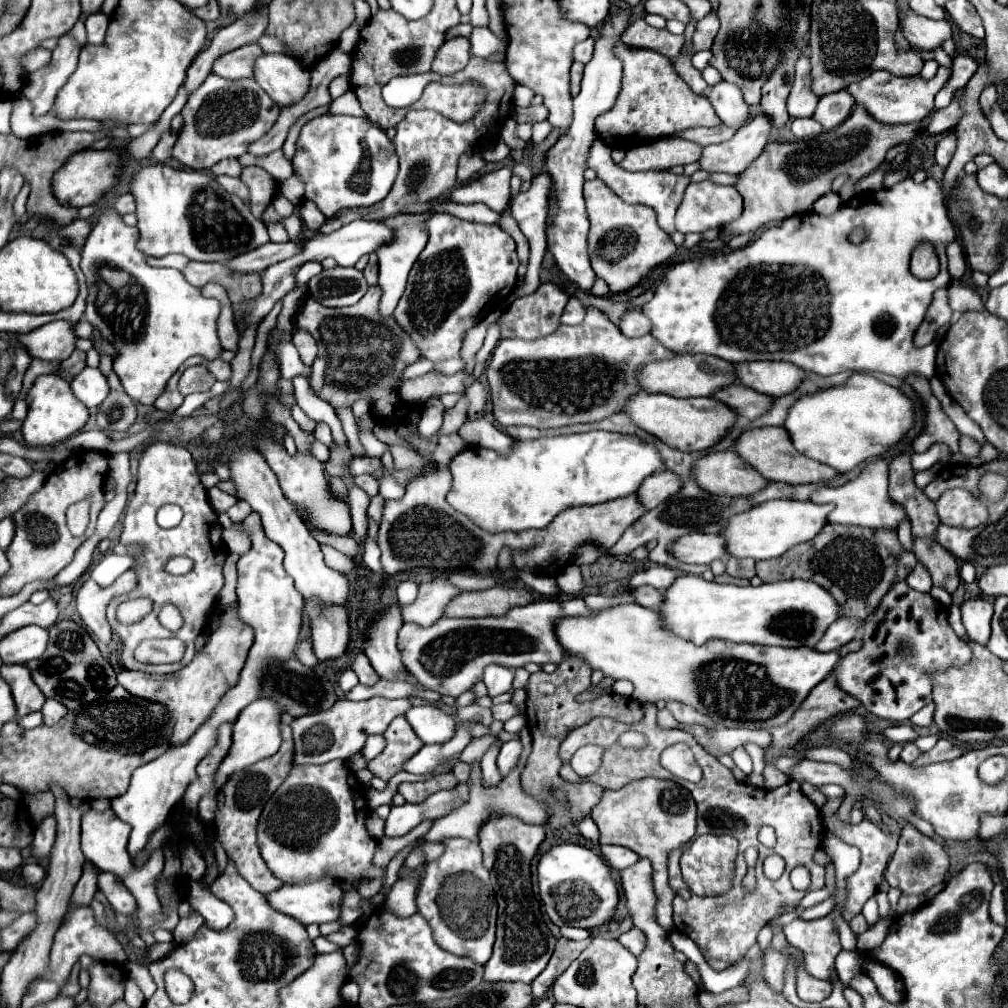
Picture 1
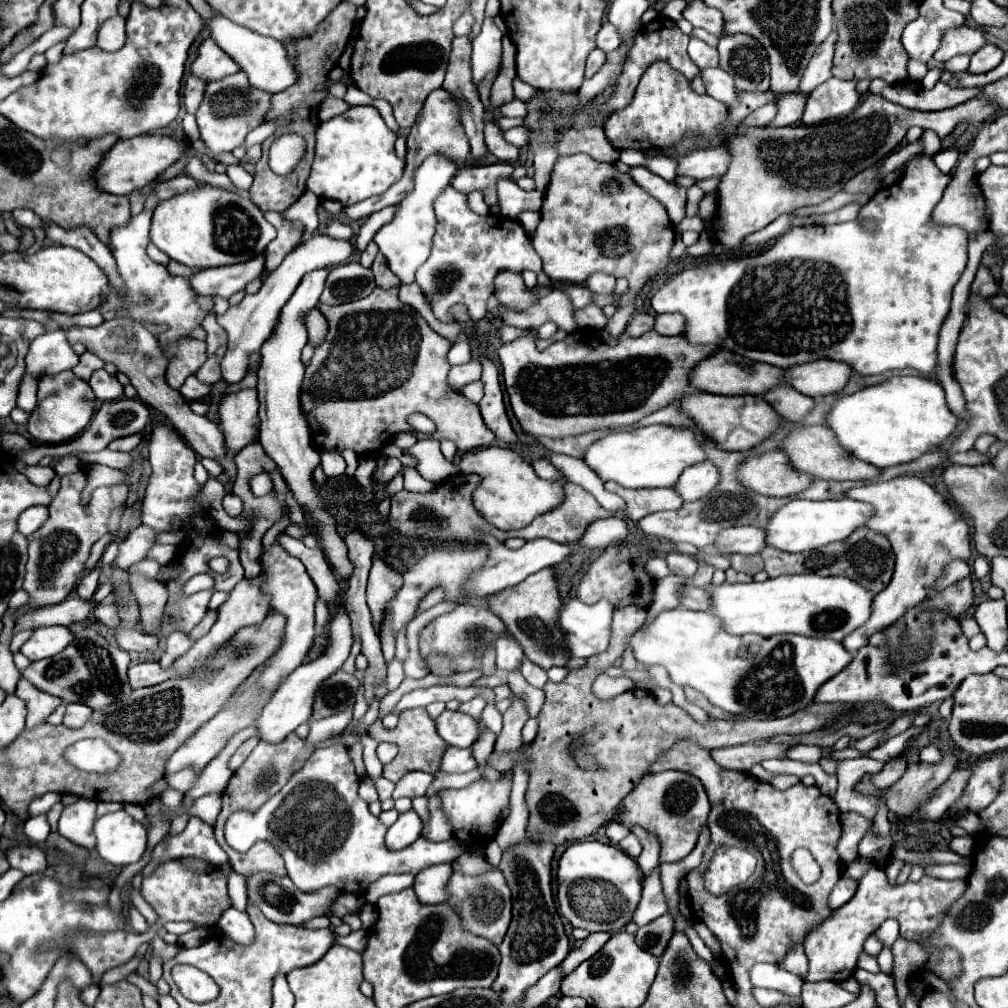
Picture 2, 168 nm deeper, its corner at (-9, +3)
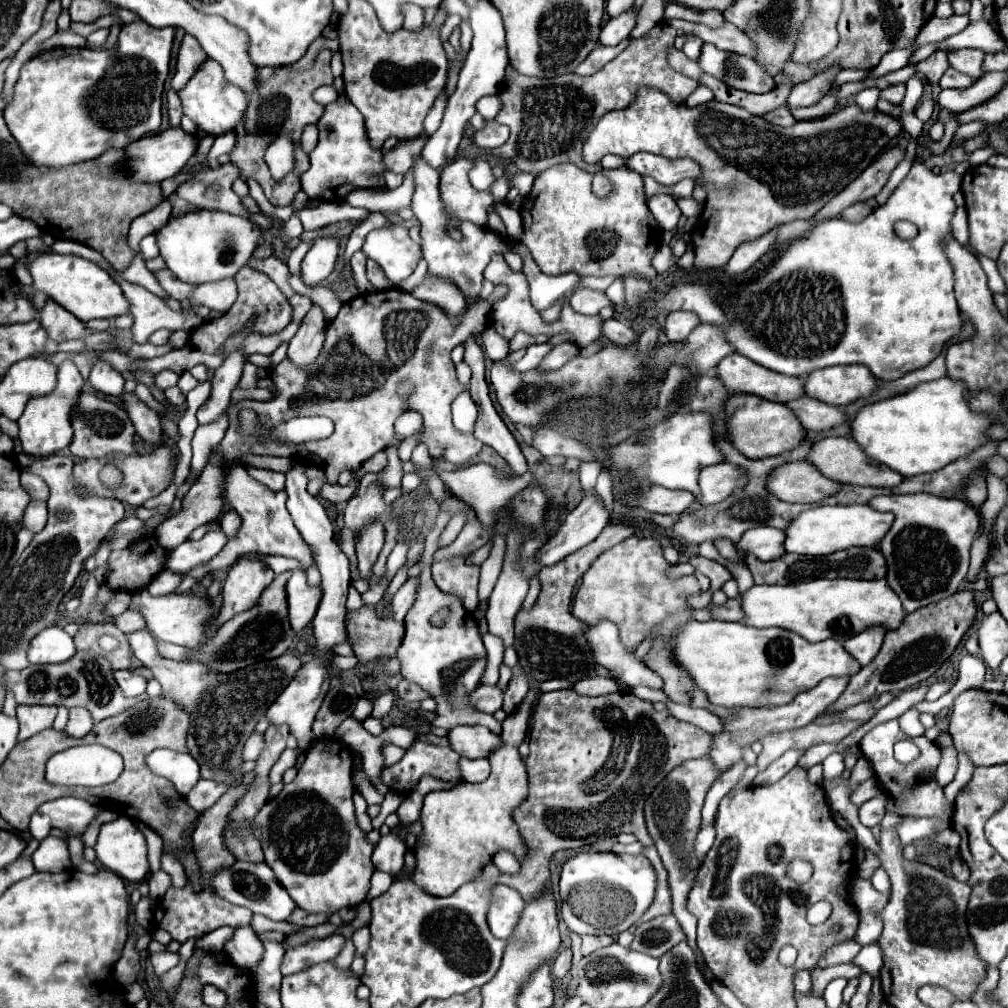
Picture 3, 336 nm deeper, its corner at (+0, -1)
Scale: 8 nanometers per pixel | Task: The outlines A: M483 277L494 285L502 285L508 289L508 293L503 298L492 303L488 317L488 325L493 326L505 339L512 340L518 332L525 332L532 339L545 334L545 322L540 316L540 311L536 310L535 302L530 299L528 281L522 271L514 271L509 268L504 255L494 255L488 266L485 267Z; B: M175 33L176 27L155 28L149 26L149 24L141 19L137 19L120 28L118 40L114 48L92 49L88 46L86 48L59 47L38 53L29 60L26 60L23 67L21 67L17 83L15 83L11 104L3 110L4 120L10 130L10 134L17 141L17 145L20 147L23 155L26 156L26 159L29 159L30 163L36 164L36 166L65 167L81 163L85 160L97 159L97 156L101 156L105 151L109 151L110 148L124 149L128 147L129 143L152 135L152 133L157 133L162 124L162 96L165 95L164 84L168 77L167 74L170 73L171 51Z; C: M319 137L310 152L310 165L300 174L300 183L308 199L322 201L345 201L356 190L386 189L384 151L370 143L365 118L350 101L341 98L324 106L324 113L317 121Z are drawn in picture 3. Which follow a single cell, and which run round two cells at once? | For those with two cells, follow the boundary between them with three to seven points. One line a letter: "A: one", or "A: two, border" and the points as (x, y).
A: one
B: one
C: one

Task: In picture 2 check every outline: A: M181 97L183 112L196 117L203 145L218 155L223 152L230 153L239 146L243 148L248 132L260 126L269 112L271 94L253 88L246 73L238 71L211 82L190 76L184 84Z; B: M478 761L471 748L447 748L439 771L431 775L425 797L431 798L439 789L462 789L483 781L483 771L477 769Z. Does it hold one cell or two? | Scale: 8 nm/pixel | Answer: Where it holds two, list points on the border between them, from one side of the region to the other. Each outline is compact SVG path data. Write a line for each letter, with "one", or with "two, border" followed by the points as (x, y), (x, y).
A: two, border (207, 82), (202, 98), (195, 114)
B: two, border (476, 769), (474, 768), (467, 772), (439, 771)

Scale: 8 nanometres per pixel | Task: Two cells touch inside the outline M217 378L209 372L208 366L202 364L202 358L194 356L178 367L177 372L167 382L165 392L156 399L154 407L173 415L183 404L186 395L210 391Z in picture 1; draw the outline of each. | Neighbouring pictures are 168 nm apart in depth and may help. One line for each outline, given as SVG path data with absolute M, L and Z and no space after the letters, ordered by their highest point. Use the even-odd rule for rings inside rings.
M194 356L193 358L184 361L184 363L178 367L177 372L175 372L167 382L165 392L156 399L154 407L162 412L164 411L167 414L173 415L174 411L176 411L177 408L183 404L183 400L185 400L185 396L179 392L178 381L185 369L197 364L202 364L202 358L198 358L198 356Z
M197 364L183 371L178 381L178 389L183 396L197 392L207 392L210 391L217 380L213 373L209 372L206 364Z

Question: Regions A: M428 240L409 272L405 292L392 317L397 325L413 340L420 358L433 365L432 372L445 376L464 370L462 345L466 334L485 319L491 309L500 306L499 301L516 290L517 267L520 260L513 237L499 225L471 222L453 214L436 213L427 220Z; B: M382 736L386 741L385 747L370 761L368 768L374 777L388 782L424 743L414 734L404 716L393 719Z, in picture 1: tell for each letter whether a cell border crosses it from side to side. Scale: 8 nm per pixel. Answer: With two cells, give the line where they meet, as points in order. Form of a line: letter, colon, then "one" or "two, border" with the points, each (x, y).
A: one
B: one

